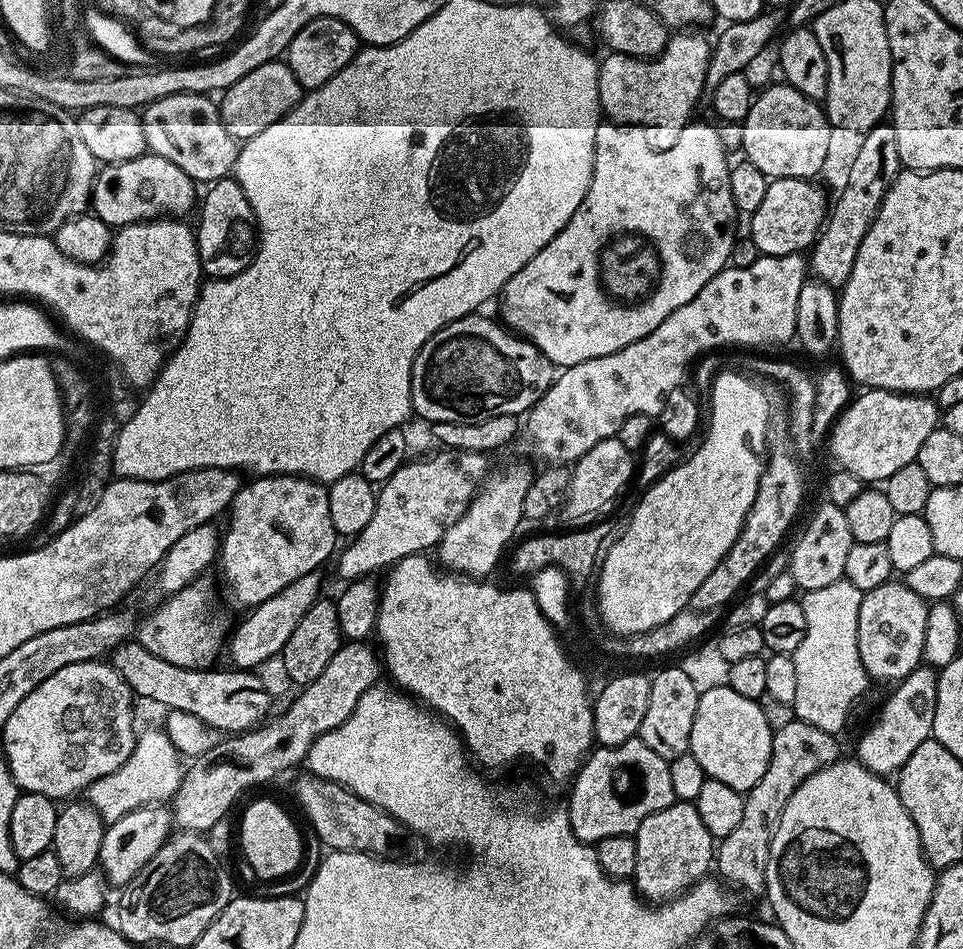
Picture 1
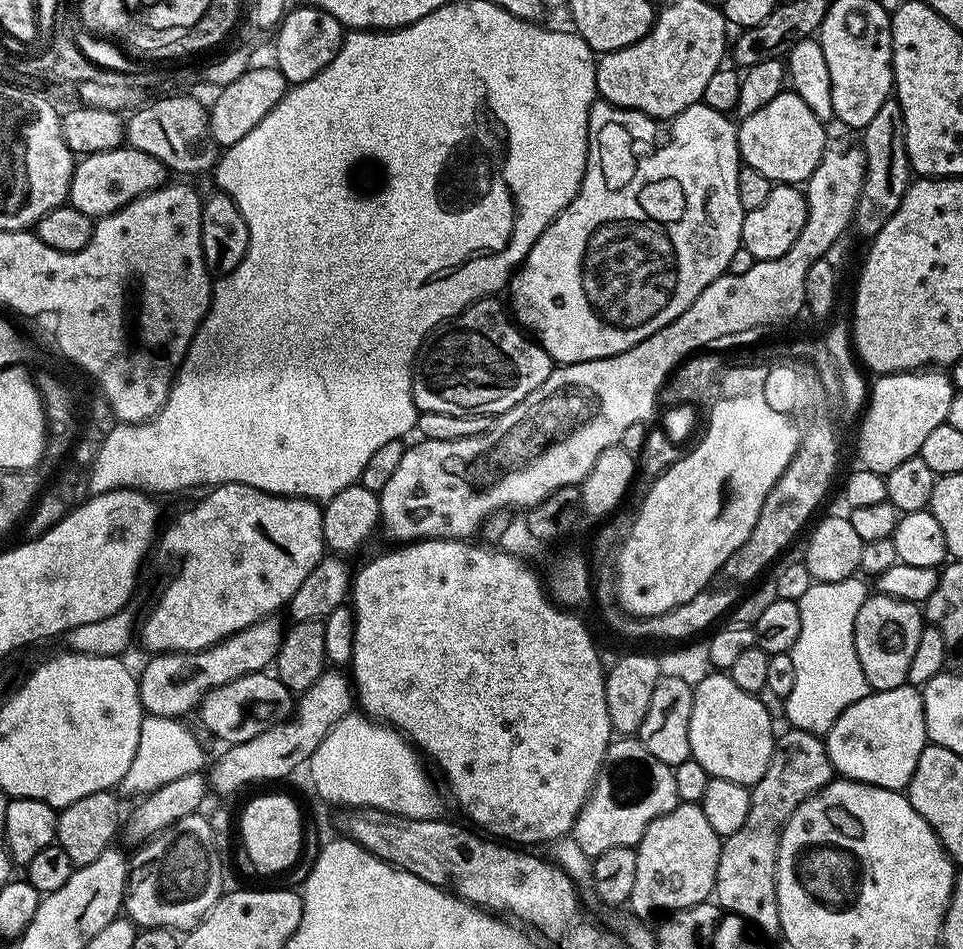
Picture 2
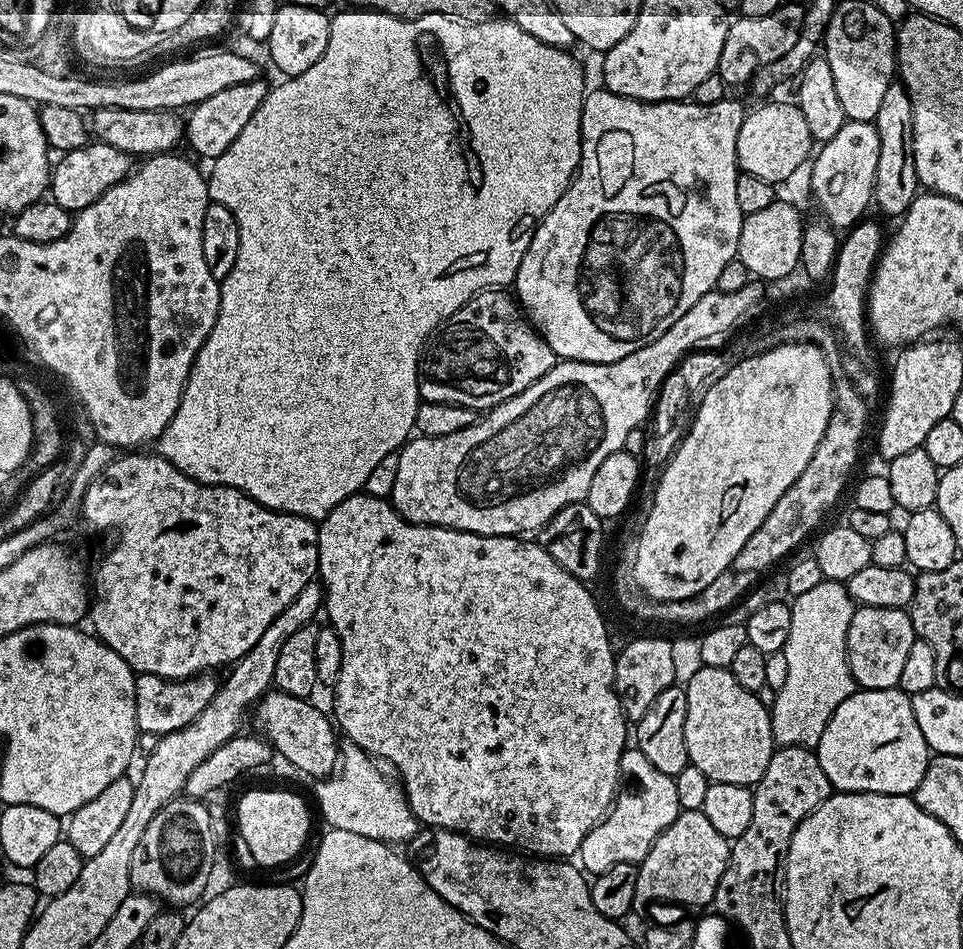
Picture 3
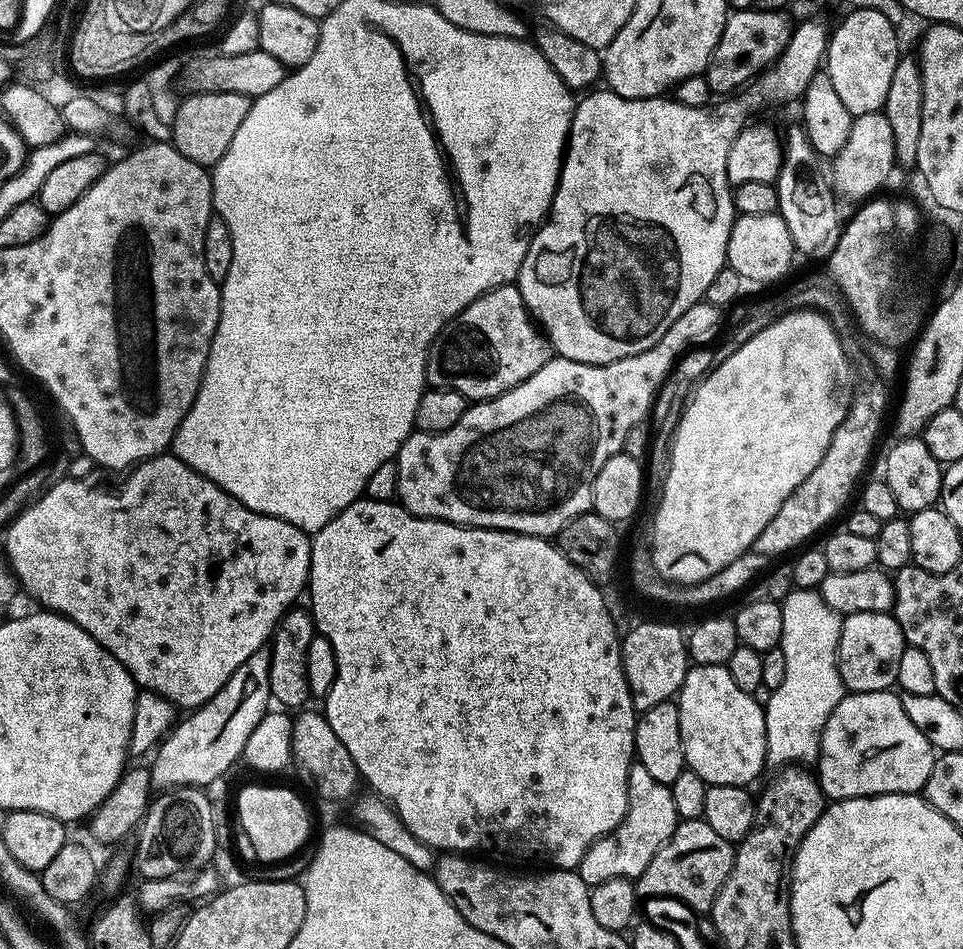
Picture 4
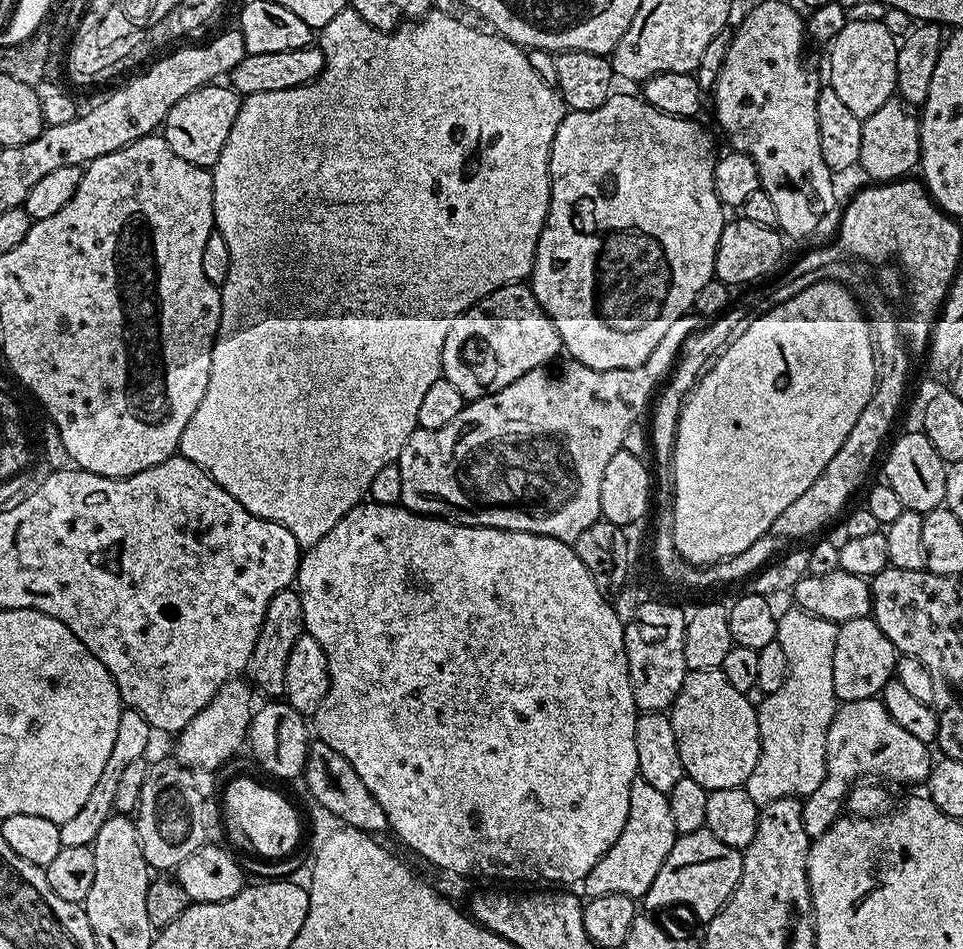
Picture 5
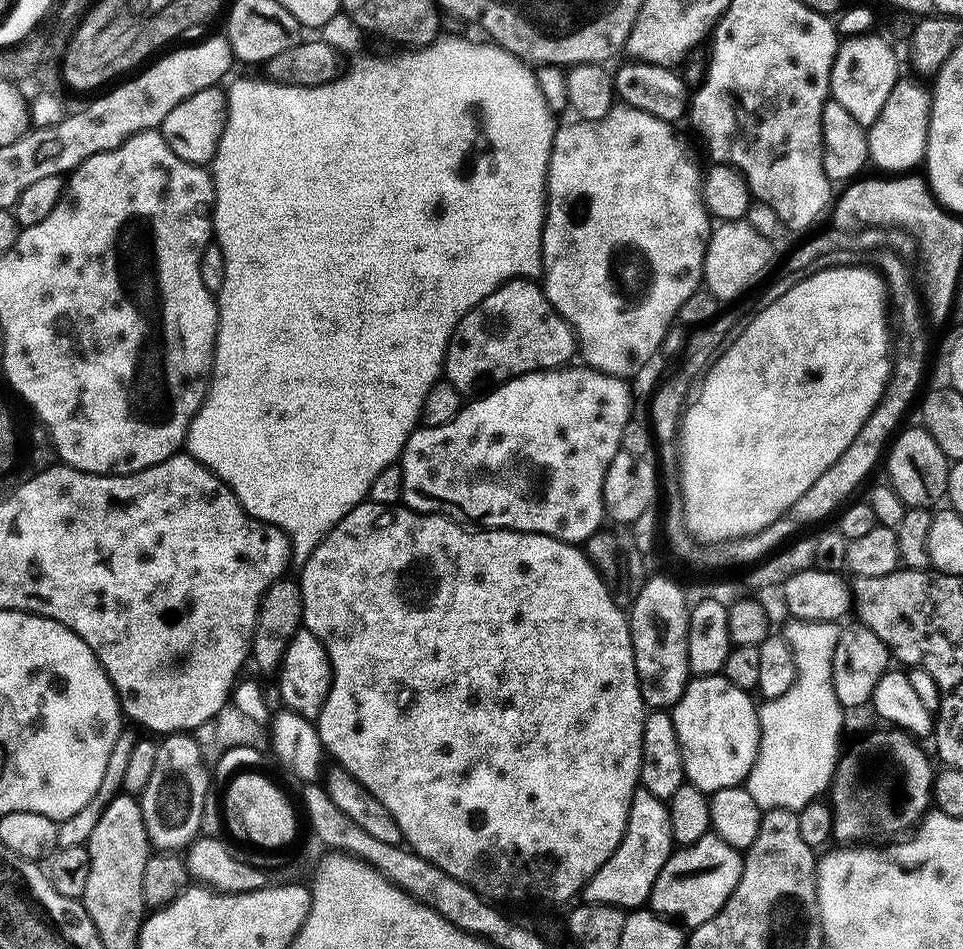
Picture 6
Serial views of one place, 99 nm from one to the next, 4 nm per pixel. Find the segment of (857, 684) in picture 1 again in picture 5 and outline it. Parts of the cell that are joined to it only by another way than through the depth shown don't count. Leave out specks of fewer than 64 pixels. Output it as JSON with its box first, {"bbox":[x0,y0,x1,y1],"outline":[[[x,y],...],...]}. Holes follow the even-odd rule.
{"bbox":[746,606,838,806],"outline":[[[795,606],[779,613],[775,640],[786,650],[788,677],[782,682],[782,690],[767,693],[758,704],[760,757],[746,785],[758,806],[787,796],[807,798],[822,783],[827,766],[827,728],[838,707],[834,694],[836,630],[832,621]]]}

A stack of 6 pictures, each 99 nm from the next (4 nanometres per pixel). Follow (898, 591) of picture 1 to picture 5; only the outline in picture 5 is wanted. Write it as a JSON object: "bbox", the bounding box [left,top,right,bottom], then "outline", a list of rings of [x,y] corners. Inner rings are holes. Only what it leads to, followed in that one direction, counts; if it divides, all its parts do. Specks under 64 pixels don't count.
{"bbox":[834,616,898,701],"outline":[[[871,616],[847,620],[836,630],[834,642],[834,694],[837,701],[879,697],[896,674],[898,653]]]}

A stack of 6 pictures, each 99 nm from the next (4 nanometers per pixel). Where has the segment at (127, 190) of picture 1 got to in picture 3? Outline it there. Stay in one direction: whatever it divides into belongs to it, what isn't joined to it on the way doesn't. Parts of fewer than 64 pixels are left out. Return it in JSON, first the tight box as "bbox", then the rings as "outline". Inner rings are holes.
{"bbox":[50,142,134,214],"outline":[[[103,142],[83,144],[78,150],[63,153],[57,160],[60,161],[57,164],[55,161],[50,168],[50,200],[73,214],[98,202],[106,190],[126,179],[134,168],[133,157]]]}

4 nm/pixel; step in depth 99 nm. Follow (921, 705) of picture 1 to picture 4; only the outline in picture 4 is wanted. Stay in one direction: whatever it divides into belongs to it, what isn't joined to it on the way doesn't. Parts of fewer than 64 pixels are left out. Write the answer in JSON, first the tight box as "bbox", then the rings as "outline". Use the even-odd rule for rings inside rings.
{"bbox":[816,690,936,802],"outline":[[[894,690],[845,693],[834,708],[820,743],[820,758],[816,764],[817,780],[825,799],[835,802],[850,797],[880,796],[882,793],[921,793],[930,778],[936,750],[929,739],[906,715],[901,695]]]}

